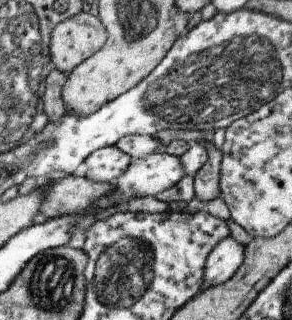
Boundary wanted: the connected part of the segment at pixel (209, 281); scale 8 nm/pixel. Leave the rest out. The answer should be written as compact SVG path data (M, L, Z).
M232 236L218 242L207 257L202 278L201 290L223 284L235 274L244 259L244 246Z

